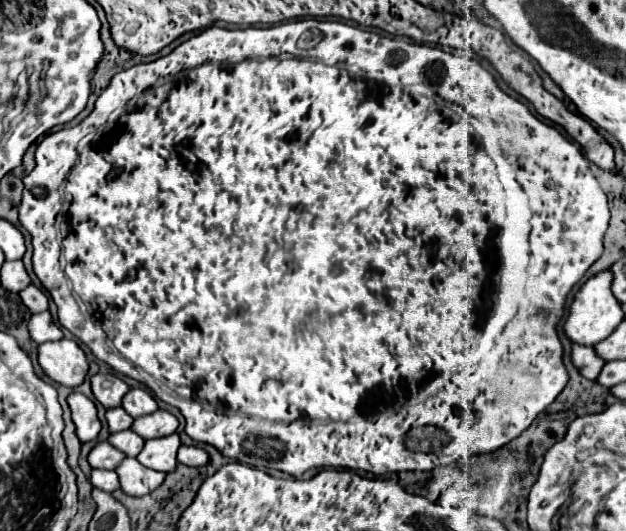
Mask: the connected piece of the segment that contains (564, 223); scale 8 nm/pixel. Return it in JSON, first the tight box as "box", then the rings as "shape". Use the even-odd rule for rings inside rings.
{"box":[18,17,610,478],"shape":[[[306,17],[306,18],[302,18],[302,19],[298,19],[298,20],[295,20],[295,21],[290,21],[290,22],[288,22],[288,24],[282,24],[282,26],[268,26],[268,28],[258,28],[258,26],[250,26],[250,28],[236,28],[236,29],[233,29],[233,30],[229,30],[229,29],[228,29],[228,28],[220,28],[220,26],[212,26],[212,28],[208,28],[208,30],[204,30],[204,32],[202,32],[202,34],[196,34],[196,36],[192,36],[192,38],[190,38],[190,40],[186,40],[186,42],[182,42],[182,44],[180,44],[180,46],[178,46],[178,48],[176,48],[176,50],[172,50],[172,52],[170,52],[170,54],[168,54],[168,56],[162,56],[162,58],[158,58],[158,60],[152,60],[152,62],[144,62],[144,64],[136,64],[136,66],[132,66],[132,68],[128,68],[128,70],[124,70],[124,72],[118,72],[118,74],[116,74],[116,76],[114,76],[114,78],[112,78],[112,80],[110,80],[110,84],[108,84],[108,88],[106,88],[106,90],[104,90],[104,92],[102,92],[102,94],[100,94],[100,96],[98,96],[98,100],[96,100],[96,106],[94,106],[94,110],[92,110],[92,112],[90,112],[90,114],[88,114],[88,116],[86,116],[86,118],[84,118],[84,120],[82,120],[82,122],[80,122],[80,124],[78,124],[78,126],[72,126],[72,128],[62,128],[62,130],[58,130],[58,132],[54,132],[54,134],[50,134],[50,136],[46,136],[46,138],[44,138],[44,140],[42,140],[42,142],[40,142],[40,146],[38,146],[38,150],[36,150],[36,160],[38,160],[38,158],[40,158],[40,162],[38,162],[38,164],[40,164],[40,166],[38,166],[38,164],[36,164],[36,168],[34,168],[34,170],[32,170],[32,172],[30,172],[30,174],[28,174],[28,176],[26,176],[26,178],[24,178],[24,198],[22,198],[22,204],[20,204],[20,208],[18,208],[18,212],[20,212],[20,224],[22,224],[22,226],[24,226],[24,228],[26,228],[26,230],[28,230],[28,232],[30,232],[30,236],[32,236],[32,246],[34,246],[34,256],[32,256],[32,264],[34,264],[34,272],[36,272],[36,276],[38,276],[38,278],[40,278],[40,282],[42,282],[42,286],[44,286],[44,288],[46,288],[46,290],[48,290],[48,292],[50,292],[50,296],[52,296],[52,300],[54,300],[54,302],[56,302],[56,306],[58,306],[58,320],[60,320],[60,324],[62,324],[62,326],[64,326],[64,328],[68,328],[68,330],[70,330],[70,332],[72,332],[72,334],[74,334],[74,336],[78,336],[78,338],[80,338],[80,340],[82,340],[82,342],[84,342],[84,344],[86,344],[86,346],[88,346],[88,348],[90,348],[90,350],[92,350],[92,354],[94,354],[94,356],[96,356],[96,358],[98,358],[98,360],[102,360],[102,362],[106,362],[106,364],[108,364],[108,366],[110,366],[110,368],[112,368],[112,370],[114,370],[114,372],[120,372],[120,374],[124,374],[124,376],[130,376],[130,378],[134,378],[134,380],[138,380],[138,382],[142,382],[142,384],[146,384],[146,386],[148,386],[148,388],[150,388],[150,390],[152,390],[152,392],[154,392],[154,394],[156,394],[156,396],[158,396],[158,398],[160,398],[160,400],[164,400],[164,402],[166,402],[166,404],[170,404],[170,406],[176,406],[176,408],[178,408],[178,410],[180,410],[180,412],[182,412],[182,416],[184,416],[184,418],[186,418],[186,434],[188,434],[188,436],[190,436],[190,438],[192,438],[192,440],[196,440],[196,442],[206,442],[206,444],[212,444],[212,446],[214,446],[214,448],[218,448],[218,450],[220,450],[220,452],[222,452],[222,454],[224,454],[224,456],[228,456],[228,458],[232,458],[232,460],[238,460],[238,462],[242,462],[242,464],[248,464],[248,466],[254,466],[254,468],[274,468],[274,470],[282,470],[282,472],[286,472],[286,474],[290,474],[290,476],[296,476],[296,478],[300,478],[300,476],[302,476],[302,474],[304,474],[304,472],[306,472],[306,470],[310,470],[310,468],[314,468],[314,466],[316,466],[316,468],[324,468],[324,466],[330,466],[330,468],[338,468],[338,466],[340,466],[340,468],[348,468],[348,470],[364,470],[364,472],[372,472],[372,474],[388,474],[388,472],[400,472],[400,470],[432,470],[432,468],[438,468],[438,466],[446,466],[446,465],[449,465],[449,464],[452,464],[452,463],[457,463],[457,460],[458,460],[458,458],[469,458],[469,457],[471,457],[471,456],[476,456],[476,455],[482,455],[482,454],[487,454],[487,453],[491,453],[491,452],[494,452],[494,451],[495,451],[495,450],[498,450],[498,448],[500,448],[500,446],[504,446],[504,444],[508,444],[508,442],[510,442],[510,440],[512,440],[512,438],[516,438],[516,436],[520,436],[520,434],[522,434],[522,432],[524,432],[524,430],[526,430],[526,428],[528,428],[528,426],[530,426],[530,424],[532,424],[532,420],[534,420],[534,418],[536,418],[536,416],[538,416],[538,414],[540,414],[540,412],[544,412],[544,410],[546,410],[546,408],[548,408],[548,406],[550,406],[550,404],[552,404],[552,402],[554,402],[554,400],[556,400],[556,396],[558,396],[558,394],[560,394],[560,392],[562,392],[562,390],[564,390],[564,386],[566,386],[566,382],[568,382],[568,370],[566,370],[566,366],[564,366],[564,360],[562,360],[562,356],[564,356],[564,346],[562,346],[562,342],[560,342],[560,338],[558,338],[558,330],[556,330],[556,326],[558,326],[558,322],[560,322],[560,318],[562,318],[562,316],[564,316],[564,302],[566,302],[566,294],[568,294],[568,292],[570,292],[570,290],[572,290],[572,286],[574,286],[574,284],[576,284],[576,282],[578,282],[578,280],[580,280],[580,278],[582,278],[582,276],[584,276],[584,274],[586,274],[586,270],[588,270],[588,268],[590,268],[590,266],[592,266],[592,262],[594,262],[594,260],[596,260],[596,258],[598,258],[598,256],[600,256],[600,254],[602,254],[602,238],[604,238],[604,232],[606,232],[606,228],[608,228],[608,220],[610,220],[610,210],[608,210],[608,200],[606,200],[606,194],[604,194],[604,190],[602,190],[602,188],[600,188],[600,184],[598,184],[598,182],[596,182],[596,178],[594,178],[594,176],[592,176],[592,172],[590,172],[590,168],[588,168],[588,166],[590,166],[590,162],[588,162],[588,158],[586,158],[586,156],[584,156],[584,154],[582,154],[582,150],[580,150],[580,146],[578,146],[578,144],[572,144],[572,142],[570,142],[570,140],[566,140],[566,138],[564,138],[564,136],[562,136],[562,134],[560,134],[560,132],[558,132],[558,130],[556,130],[556,128],[554,128],[554,126],[548,126],[548,124],[544,124],[544,122],[542,122],[542,120],[538,120],[538,118],[536,118],[536,116],[534,116],[534,114],[532,114],[532,112],[530,112],[530,110],[528,110],[528,108],[526,108],[526,106],[524,106],[524,104],[522,104],[522,102],[518,102],[518,100],[514,100],[514,98],[510,98],[510,96],[508,96],[508,94],[504,94],[504,92],[502,92],[502,90],[500,90],[500,88],[498,88],[498,84],[496,84],[496,80],[494,80],[494,76],[492,76],[492,74],[490,74],[490,72],[488,72],[488,70],[486,70],[486,68],[482,68],[482,66],[480,66],[480,62],[478,62],[478,60],[474,60],[474,58],[470,58],[470,56],[454,56],[454,54],[448,54],[448,52],[442,52],[442,50],[440,50],[440,48],[428,48],[428,46],[420,46],[420,44],[414,44],[414,42],[410,42],[410,40],[402,40],[402,38],[386,38],[386,36],[380,36],[380,34],[376,34],[376,32],[368,32],[368,30],[364,30],[364,29],[362,29],[362,28],[359,28],[359,27],[358,27],[358,28],[357,28],[357,27],[354,27],[354,26],[349,26],[349,25],[348,25],[348,24],[346,24],[346,23],[345,23],[345,22],[343,22],[343,21],[342,21],[342,22],[341,22],[341,21],[335,21],[335,22],[328,22],[328,20],[321,20],[321,19],[318,19],[318,18],[312,18],[312,17]],[[80,136],[88,136],[88,140],[90,140],[90,142],[88,142],[88,146],[84,146],[84,148],[82,148],[82,150],[80,150],[80,152],[76,152],[76,148],[78,148],[78,142],[80,142]],[[64,180],[66,180],[66,184],[64,184],[64,196],[68,196],[68,200],[70,200],[70,206],[68,206],[68,216],[66,216],[66,224],[64,224],[64,226],[62,226],[62,246],[60,246],[60,238],[59,238],[59,232],[58,232],[58,229],[57,229],[57,228],[56,228],[56,226],[55,226],[55,221],[56,221],[56,218],[58,218],[58,212],[61,212],[61,211],[62,211],[62,209],[63,209],[63,206],[62,206],[62,197],[63,197],[63,195],[62,195],[62,192],[61,192],[61,191],[60,191],[60,189],[61,189],[61,185],[62,185],[62,182],[64,182]],[[484,190],[506,190],[506,192],[504,192],[504,200],[502,200],[502,206],[504,206],[504,212],[502,212],[502,218],[496,218],[496,216],[498,216],[498,208],[500,208],[500,192],[484,192]],[[518,194],[524,194],[524,196],[526,196],[526,202],[528,202],[528,210],[530,210],[530,236],[528,236],[528,264],[526,264],[526,268],[528,268],[528,266],[530,266],[530,282],[526,282],[526,278],[524,278],[524,292],[522,292],[522,296],[524,296],[524,294],[526,294],[526,316],[522,316],[522,318],[514,318],[514,316],[512,316],[512,318],[510,318],[510,320],[508,320],[508,322],[506,322],[506,324],[502,324],[502,320],[500,320],[500,298],[498,298],[498,293],[497,293],[497,300],[496,300],[496,301],[497,301],[497,305],[494,305],[494,306],[493,306],[493,308],[492,308],[492,312],[491,312],[491,313],[490,313],[490,314],[489,314],[489,315],[488,315],[488,317],[487,317],[487,321],[486,321],[486,320],[484,320],[484,318],[486,318],[486,298],[484,298],[484,288],[486,288],[486,284],[488,284],[488,280],[490,280],[490,276],[492,276],[492,274],[494,274],[494,270],[496,270],[496,244],[494,244],[494,238],[500,238],[500,226],[502,226],[502,222],[504,222],[504,216],[506,216],[506,200],[508,200],[508,196],[518,196]],[[416,240],[418,240],[418,242],[424,242],[424,246],[422,246],[422,244],[420,244],[420,248],[424,248],[424,250],[422,250],[422,252],[418,252],[418,254],[416,254],[416,256],[412,256],[412,258],[416,258],[416,260],[410,260],[410,256],[408,256],[408,250],[410,250],[410,246],[412,246],[412,244],[418,244],[418,242],[416,242]],[[430,246],[432,246],[432,248],[434,248],[434,250],[436,250],[436,256],[430,256],[430,250],[428,250],[428,248],[430,248]],[[62,248],[64,248],[64,258],[66,258],[66,268],[64,268],[64,274],[66,274],[66,276],[64,276],[64,274],[62,274],[62,268],[60,268],[60,264],[58,264],[58,258],[60,258],[60,255],[61,255],[61,252],[62,252]],[[484,326],[486,326],[486,340],[484,340],[484,342],[486,342],[486,350],[490,350],[490,352],[492,352],[492,356],[488,356],[488,358],[484,358],[484,360],[482,360],[482,350],[478,350],[478,340],[480,340],[480,334],[482,334],[482,328],[484,328]],[[428,424],[432,424],[432,426],[440,426],[440,428],[444,428],[444,430],[446,430],[446,432],[448,432],[448,434],[450,434],[450,442],[448,442],[448,444],[446,444],[446,446],[444,446],[444,444],[440,444],[440,446],[438,446],[438,444],[436,444],[436,446],[434,446],[434,444],[430,444],[430,446],[424,446],[424,448],[426,448],[426,450],[412,450],[412,448],[408,448],[408,444],[406,444],[406,442],[408,442],[408,440],[410,440],[410,434],[414,434],[414,432],[418,432],[418,430],[420,430],[420,428],[416,428],[416,426],[428,426]]]}

